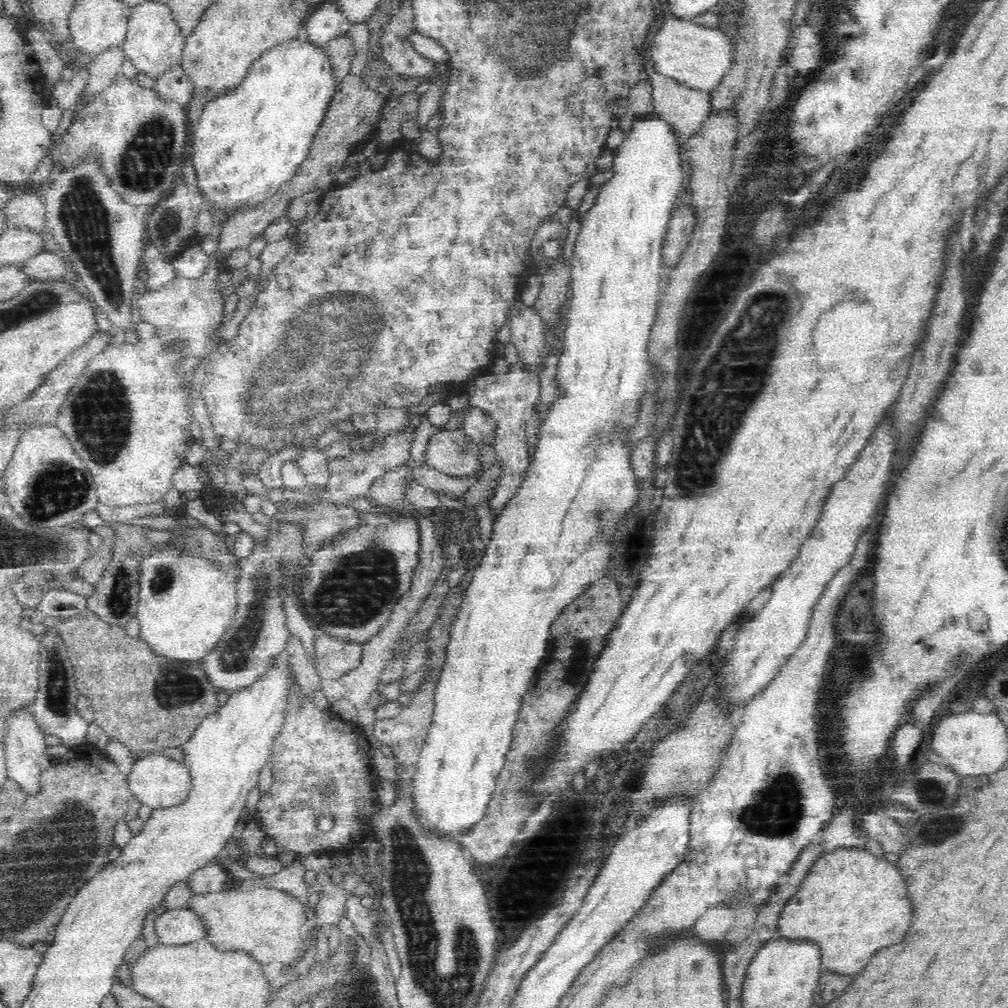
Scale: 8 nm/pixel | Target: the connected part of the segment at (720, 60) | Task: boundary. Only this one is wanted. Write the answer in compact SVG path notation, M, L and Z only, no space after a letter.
M669 16L649 48L654 70L691 89L713 91L734 60L734 51L722 27L698 26L692 21Z

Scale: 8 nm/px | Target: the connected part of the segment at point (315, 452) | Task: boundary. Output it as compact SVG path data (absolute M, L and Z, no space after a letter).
M304 443L299 446L301 450L304 450L298 456L297 466L299 470L304 473L308 484L324 488L329 478L329 457L324 451L314 448L314 446L318 446L317 443Z

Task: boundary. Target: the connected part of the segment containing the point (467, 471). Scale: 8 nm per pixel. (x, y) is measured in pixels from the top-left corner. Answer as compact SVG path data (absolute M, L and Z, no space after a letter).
M439 430L428 440L426 460L448 476L470 476L480 468L478 446L462 430Z

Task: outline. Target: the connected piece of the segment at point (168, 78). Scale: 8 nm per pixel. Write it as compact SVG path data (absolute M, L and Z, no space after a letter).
M179 64L172 65L160 78L157 78L154 90L162 101L177 102L183 107L188 105L195 93L190 77Z

